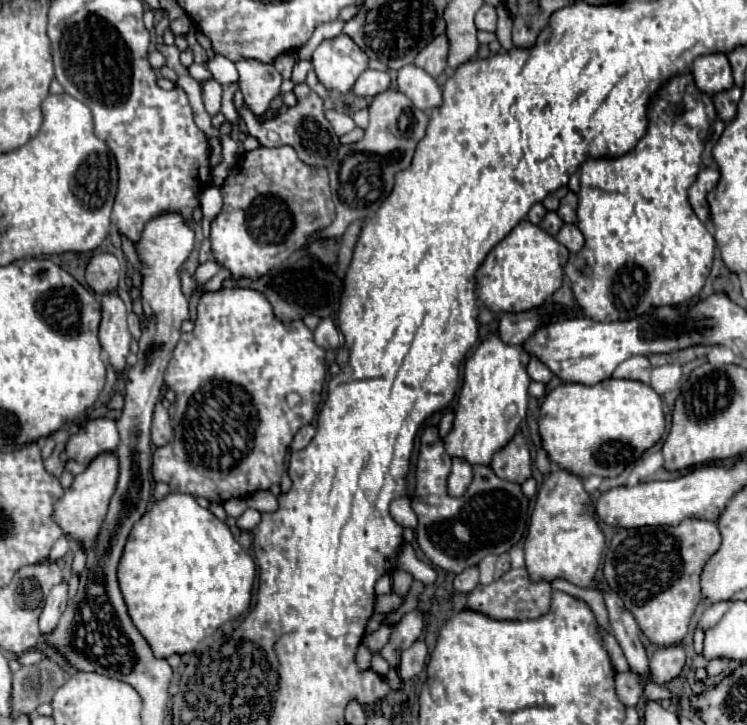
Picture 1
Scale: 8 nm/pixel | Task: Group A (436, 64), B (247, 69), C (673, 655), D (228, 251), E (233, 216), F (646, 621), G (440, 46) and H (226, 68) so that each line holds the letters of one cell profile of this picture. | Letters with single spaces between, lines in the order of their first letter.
A G
B
C
D E
F
H

